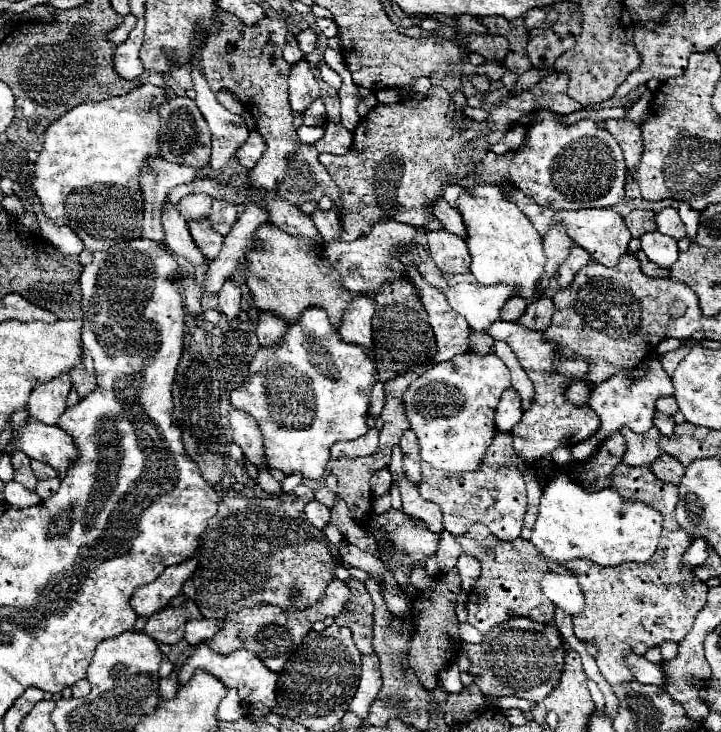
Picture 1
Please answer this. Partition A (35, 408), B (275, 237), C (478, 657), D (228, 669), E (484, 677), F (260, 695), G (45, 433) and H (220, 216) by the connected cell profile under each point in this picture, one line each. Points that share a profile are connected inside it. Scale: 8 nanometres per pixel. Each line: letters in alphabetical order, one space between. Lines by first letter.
A
B
C E
D F
G
H

